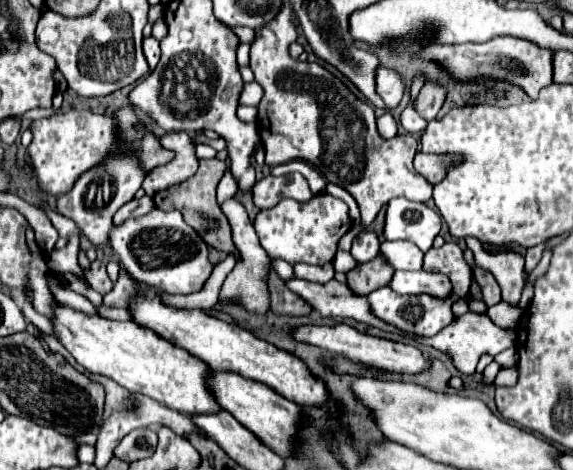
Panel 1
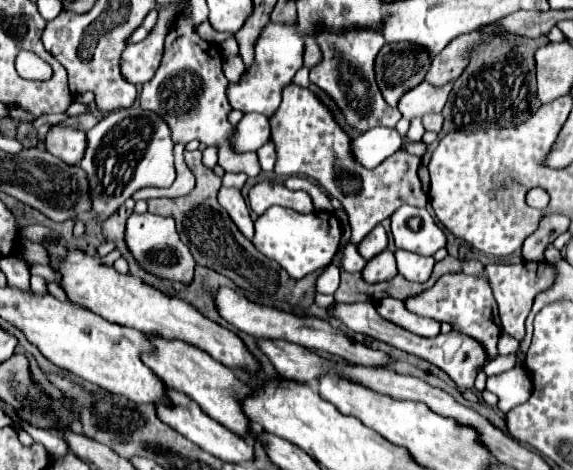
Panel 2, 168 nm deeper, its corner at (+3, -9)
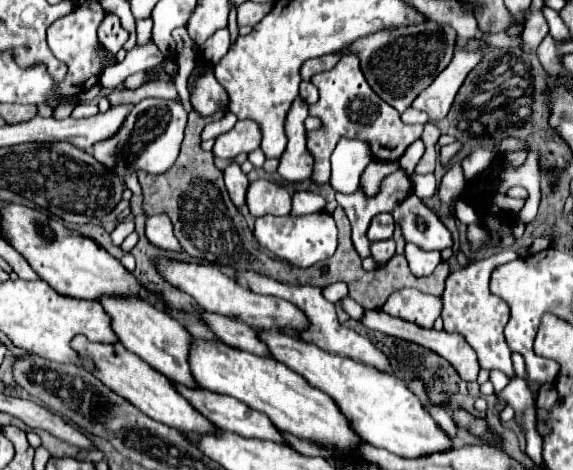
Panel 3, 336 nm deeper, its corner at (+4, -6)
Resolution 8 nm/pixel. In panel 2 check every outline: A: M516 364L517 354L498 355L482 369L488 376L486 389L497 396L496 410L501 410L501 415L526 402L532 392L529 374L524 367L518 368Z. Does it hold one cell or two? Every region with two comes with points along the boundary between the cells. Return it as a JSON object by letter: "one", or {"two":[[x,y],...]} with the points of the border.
{"A":{"two":[[515,367],[501,372],[488,376]]}}

